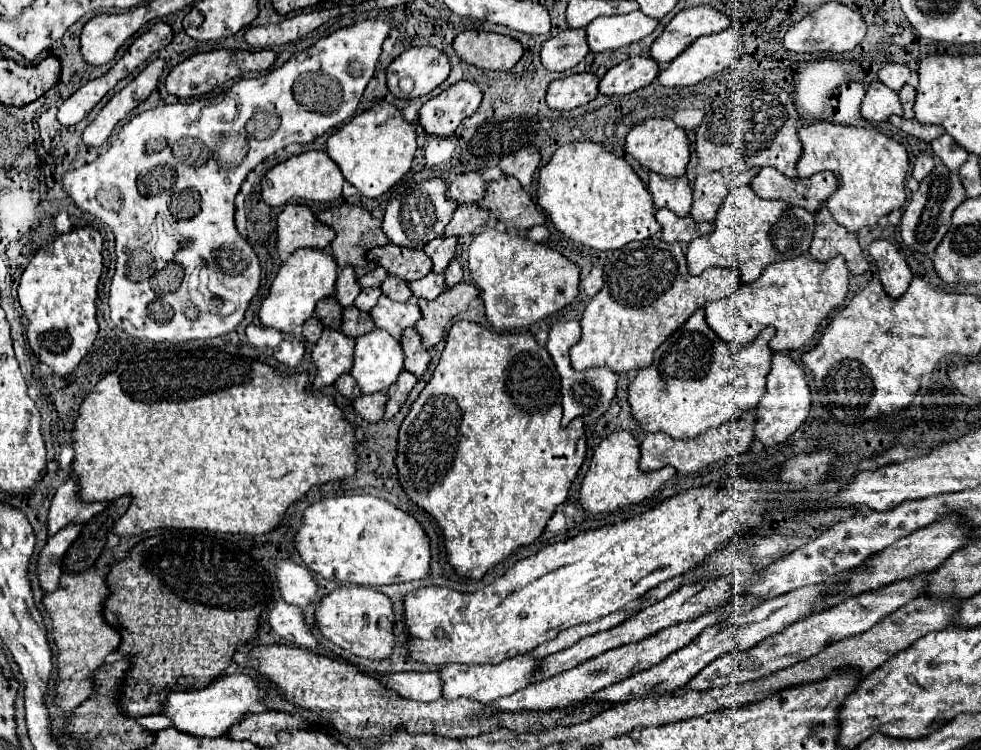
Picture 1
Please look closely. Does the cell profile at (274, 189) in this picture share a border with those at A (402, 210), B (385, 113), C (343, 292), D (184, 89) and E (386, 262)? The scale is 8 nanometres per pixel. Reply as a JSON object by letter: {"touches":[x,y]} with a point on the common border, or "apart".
{"A":"apart","B":{"touches":[335,163]},"C":"apart","D":"apart","E":"apart"}

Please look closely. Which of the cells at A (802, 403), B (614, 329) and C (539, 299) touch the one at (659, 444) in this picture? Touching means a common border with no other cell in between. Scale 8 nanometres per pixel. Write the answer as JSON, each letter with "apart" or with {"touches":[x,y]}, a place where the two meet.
{"A":{"touches":[755,424]},"B":"apart","C":"apart"}

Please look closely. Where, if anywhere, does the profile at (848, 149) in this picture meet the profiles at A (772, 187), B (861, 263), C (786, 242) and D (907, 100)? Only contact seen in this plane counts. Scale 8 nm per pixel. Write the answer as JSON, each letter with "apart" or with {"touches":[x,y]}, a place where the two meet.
{"A":{"touches":[822,171]},"B":{"touches":[837,221]},"C":"apart","D":"apart"}

